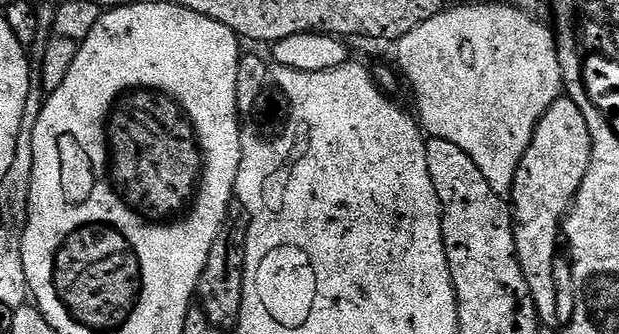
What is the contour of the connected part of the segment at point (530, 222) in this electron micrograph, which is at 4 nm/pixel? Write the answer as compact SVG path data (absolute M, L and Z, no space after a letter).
M558 98L554 104L545 112L545 116L537 123L537 133L531 138L531 146L527 150L527 154L523 154L521 164L517 168L515 174L515 182L511 193L511 211L513 213L513 237L515 238L515 250L519 253L521 269L529 283L531 290L531 298L537 302L537 315L546 318L553 312L553 235L558 235L559 229L563 224L563 214L568 213L572 203L577 198L577 187L583 182L585 177L585 169L591 162L591 134L585 131L585 119L583 118L583 110L579 110L575 106L575 102L568 98Z

